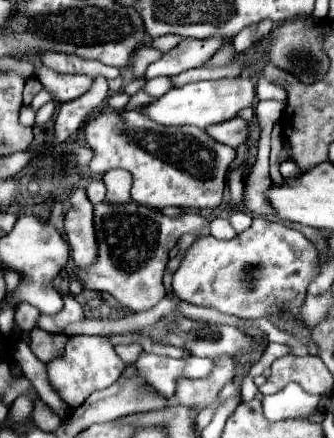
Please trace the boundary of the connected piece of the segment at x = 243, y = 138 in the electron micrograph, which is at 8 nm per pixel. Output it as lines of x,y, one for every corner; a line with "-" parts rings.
234,117
230,121
206,127
206,133
210,133
210,137
214,137
214,141
236,149
238,145
248,141
248,123
240,117

